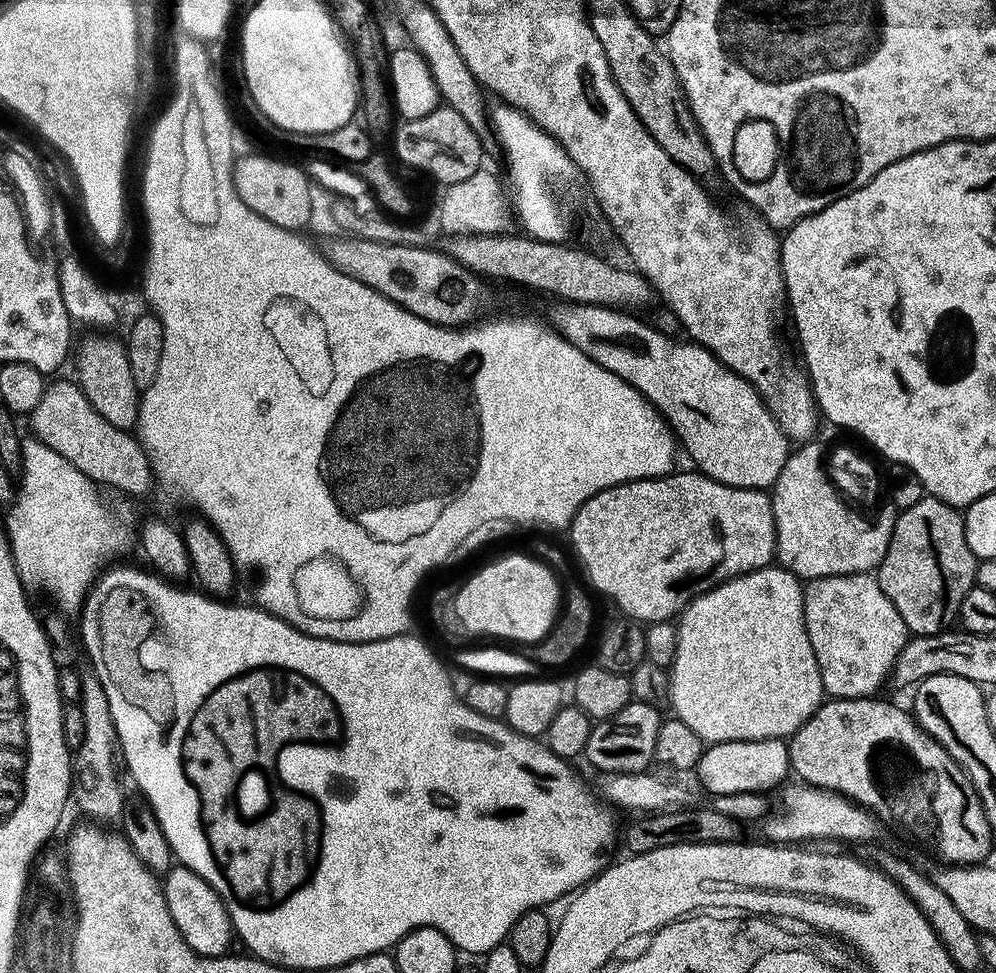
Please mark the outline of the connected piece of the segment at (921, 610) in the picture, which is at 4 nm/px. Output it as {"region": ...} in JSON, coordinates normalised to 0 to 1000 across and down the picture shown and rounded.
{"region":[[[929,509],[918,520],[907,523],[903,527],[900,540],[888,567],[888,577],[879,585],[878,591],[884,598],[884,605],[890,615],[906,631],[906,639],[912,644],[916,654],[933,654],[944,652],[953,644],[955,637],[959,638],[964,628],[964,620],[977,603],[979,603],[980,588],[983,577],[974,561],[970,560],[967,529],[954,518],[947,518],[938,510]]]}

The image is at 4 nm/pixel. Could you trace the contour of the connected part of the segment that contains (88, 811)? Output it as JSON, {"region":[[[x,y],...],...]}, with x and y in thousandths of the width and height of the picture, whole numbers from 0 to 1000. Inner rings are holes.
{"region":[[[90,689],[81,694],[81,713],[79,728],[83,732],[84,738],[84,761],[75,772],[73,778],[73,806],[72,820],[77,824],[79,830],[88,839],[89,842],[111,847],[110,845],[119,844],[127,832],[127,821],[124,822],[124,797],[126,784],[123,773],[120,770],[120,760],[117,756],[117,748],[114,746],[113,735],[110,734],[110,724],[107,720],[106,711],[102,708],[101,699]]]}

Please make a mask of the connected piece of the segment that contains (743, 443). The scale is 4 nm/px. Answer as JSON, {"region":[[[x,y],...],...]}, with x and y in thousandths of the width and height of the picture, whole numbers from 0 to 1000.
{"region":[[[562,310],[557,313],[558,330],[556,336],[563,345],[569,347],[573,354],[580,356],[580,360],[584,360],[584,364],[588,364],[596,372],[600,372],[600,376],[604,376],[608,380],[612,380],[612,384],[616,384],[620,388],[624,388],[634,399],[640,399],[647,410],[663,424],[664,429],[669,433],[670,439],[674,440],[684,461],[691,464],[691,469],[696,473],[698,480],[707,488],[713,490],[714,493],[720,493],[726,497],[732,497],[738,502],[761,502],[764,504],[774,503],[778,497],[781,487],[785,483],[785,479],[791,473],[793,468],[793,453],[783,439],[779,436],[778,430],[771,424],[771,419],[767,415],[767,410],[759,403],[759,398],[753,393],[749,393],[749,388],[745,388],[737,380],[733,380],[727,373],[717,365],[713,360],[709,360],[704,354],[687,349],[674,349],[671,345],[666,345],[659,337],[654,337],[651,333],[646,333],[642,329],[642,324],[636,323],[631,319],[620,317],[608,317],[605,312],[576,312],[573,310]]]}

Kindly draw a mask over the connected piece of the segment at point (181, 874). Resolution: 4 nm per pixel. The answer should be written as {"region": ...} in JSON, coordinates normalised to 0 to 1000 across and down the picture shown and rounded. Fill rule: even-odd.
{"region":[[[184,890],[170,892],[163,912],[171,943],[175,943],[175,952],[179,952],[179,960],[183,960],[187,972],[201,983],[226,982],[230,977],[229,969],[235,966],[235,955],[225,924],[199,898],[195,898],[195,894]]]}

